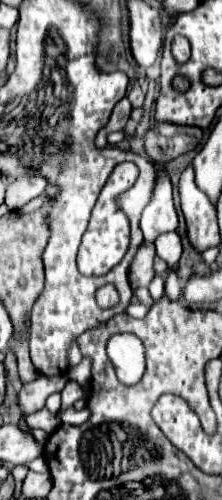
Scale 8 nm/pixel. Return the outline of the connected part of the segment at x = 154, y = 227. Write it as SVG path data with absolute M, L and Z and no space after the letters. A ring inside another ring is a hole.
M161 168L157 170L159 170L157 192L153 194L153 200L149 202L149 206L143 210L143 218L141 218L141 230L147 242L155 242L159 234L177 230L177 212L173 208L171 182Z

